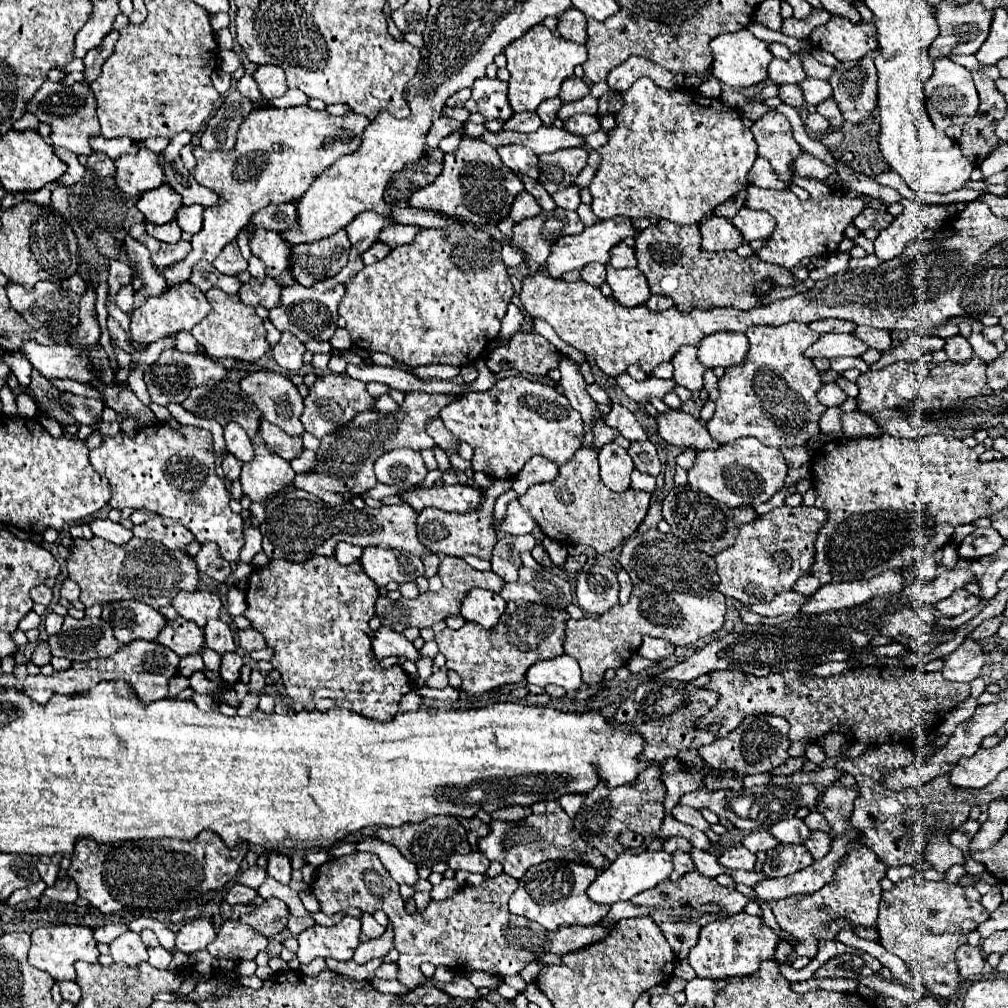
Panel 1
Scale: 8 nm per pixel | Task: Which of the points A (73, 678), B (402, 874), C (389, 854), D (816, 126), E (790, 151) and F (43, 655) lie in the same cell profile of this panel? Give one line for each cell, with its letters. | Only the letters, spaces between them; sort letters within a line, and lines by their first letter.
A
B C
D
E
F

